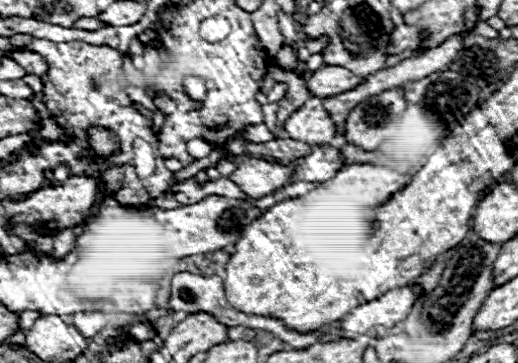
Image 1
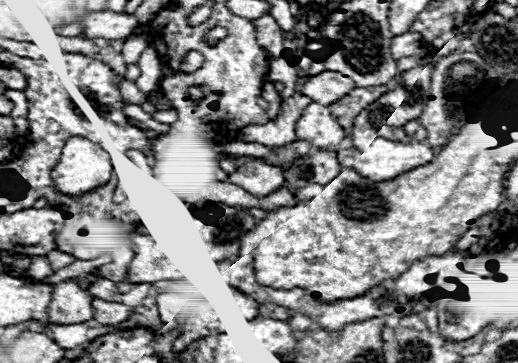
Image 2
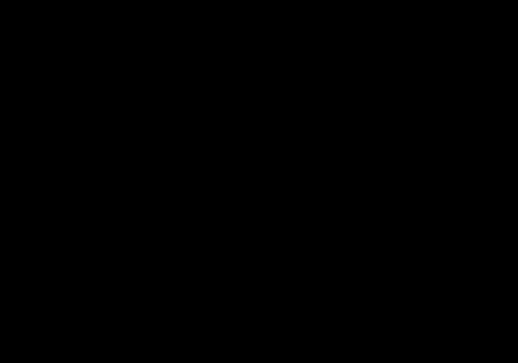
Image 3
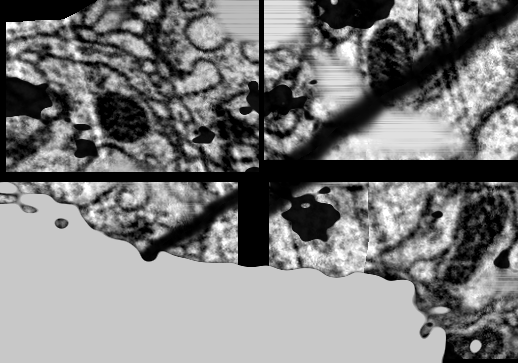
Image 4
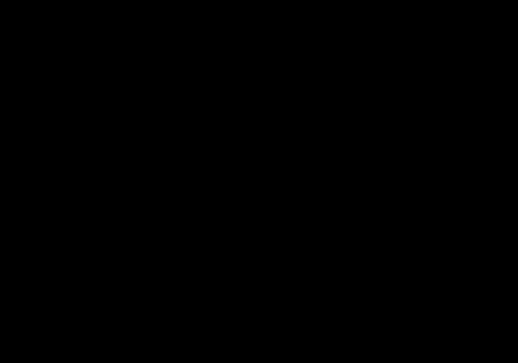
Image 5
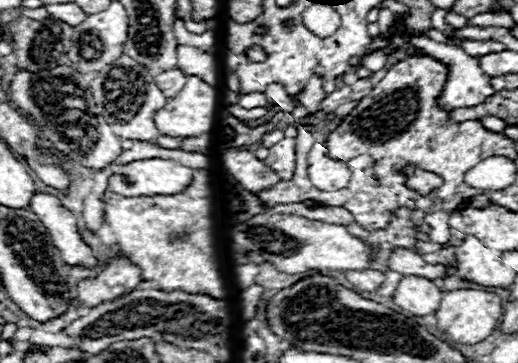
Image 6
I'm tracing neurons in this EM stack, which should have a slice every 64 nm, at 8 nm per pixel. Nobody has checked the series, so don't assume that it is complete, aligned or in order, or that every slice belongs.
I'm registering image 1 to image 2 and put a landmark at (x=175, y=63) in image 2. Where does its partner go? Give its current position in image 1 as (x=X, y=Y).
(x=177, y=55)

